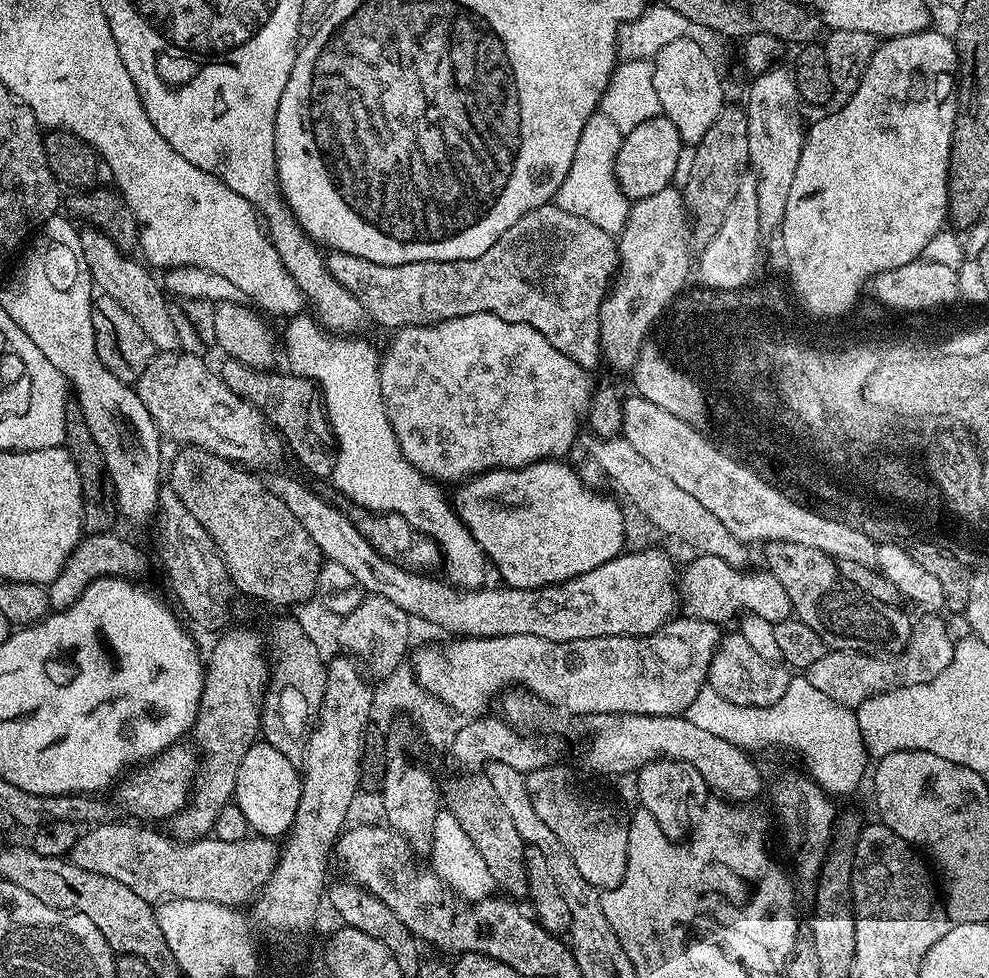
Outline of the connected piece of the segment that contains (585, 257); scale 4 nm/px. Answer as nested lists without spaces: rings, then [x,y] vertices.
[[[556,203],[543,204],[518,218],[486,254],[469,260],[427,260],[398,266],[386,266],[358,258],[354,254],[329,251],[326,259],[338,286],[346,286],[362,306],[365,317],[387,330],[437,324],[440,320],[466,314],[489,312],[503,320],[529,324],[542,334],[559,352],[567,352],[585,370],[598,364],[600,304],[618,271],[618,240],[613,233],[598,230],[594,222],[566,214]]]

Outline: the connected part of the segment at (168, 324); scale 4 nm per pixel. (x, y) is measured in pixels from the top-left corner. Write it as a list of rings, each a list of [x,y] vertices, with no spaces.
[[[91,226],[81,227],[79,234],[82,242],[82,254],[86,258],[86,266],[92,275],[93,285],[103,295],[114,298],[114,302],[118,302],[118,306],[122,306],[122,310],[126,310],[126,314],[133,316],[134,322],[138,322],[138,326],[142,326],[142,330],[146,333],[146,338],[150,338],[150,342],[156,348],[157,353],[177,351],[180,348],[178,330],[174,330],[174,321],[170,319],[170,301],[167,300],[169,297],[166,295],[161,281],[157,277],[155,280],[151,276],[153,273],[139,259],[137,259],[138,261],[132,260],[136,258],[133,258],[127,252],[118,250],[118,246],[114,246],[114,242],[110,242],[110,238],[106,238],[106,234],[102,234],[97,228]]]

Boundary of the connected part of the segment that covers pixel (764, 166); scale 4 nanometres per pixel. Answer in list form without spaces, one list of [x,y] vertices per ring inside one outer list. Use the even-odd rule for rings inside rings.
[[[787,67],[774,68],[759,73],[748,88],[748,163],[754,173],[758,194],[758,226],[761,233],[779,233],[782,218],[786,214],[786,201],[794,173],[798,170],[798,158],[802,158],[806,120],[800,117],[802,101],[791,71]]]

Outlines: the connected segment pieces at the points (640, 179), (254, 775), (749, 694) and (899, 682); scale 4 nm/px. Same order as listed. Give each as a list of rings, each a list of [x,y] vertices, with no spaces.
[[[658,115],[642,122],[642,126],[634,126],[620,141],[618,158],[614,162],[616,185],[623,190],[629,201],[650,198],[650,194],[658,194],[658,190],[669,187],[674,178],[678,154],[682,141],[674,122],[664,115]]]
[[[262,738],[246,750],[246,758],[242,758],[242,766],[238,766],[238,782],[234,808],[240,811],[240,816],[249,824],[251,831],[257,836],[280,838],[291,828],[298,814],[300,801],[300,782],[302,772],[297,765],[286,758],[286,754],[274,750]]]
[[[739,634],[721,635],[708,671],[708,684],[719,696],[726,698],[726,702],[747,708],[774,706],[774,702],[786,694],[789,679],[789,673],[783,667],[763,659]]]
[[[924,614],[921,617],[920,621],[917,619],[913,623],[912,637],[901,652],[880,655],[825,651],[824,656],[818,658],[818,662],[814,662],[814,666],[810,666],[806,670],[806,679],[810,682],[810,686],[814,686],[817,690],[822,690],[822,694],[826,694],[826,698],[856,710],[860,704],[866,702],[867,699],[874,695],[882,695],[883,692],[893,691],[895,688],[900,688],[907,684],[925,684],[930,682],[938,674],[942,674],[942,670],[946,670],[946,666],[950,666],[956,646],[954,636],[948,633],[948,624],[943,620],[943,615]]]

